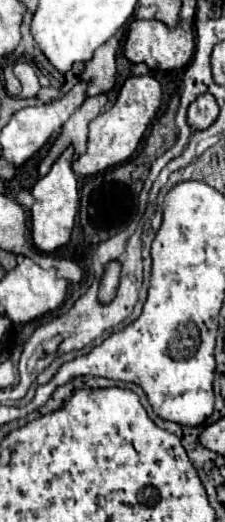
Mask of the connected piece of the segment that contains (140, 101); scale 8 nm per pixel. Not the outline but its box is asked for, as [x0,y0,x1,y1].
[73,74,161,176]

